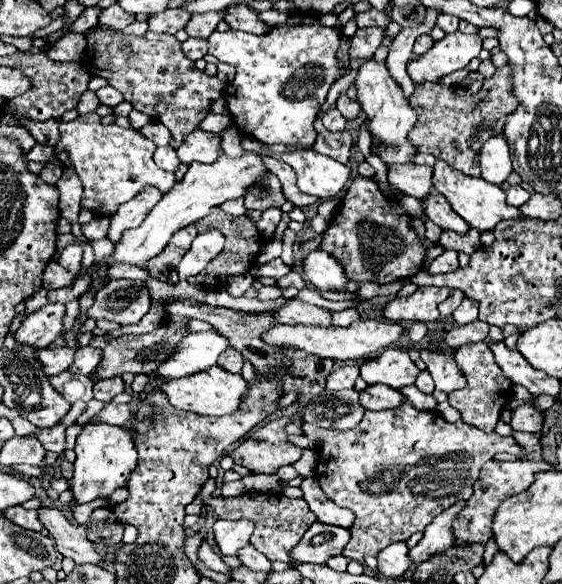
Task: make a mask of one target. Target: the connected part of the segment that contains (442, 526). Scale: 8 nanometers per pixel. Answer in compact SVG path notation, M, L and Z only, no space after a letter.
M455 503L449 509L445 509L445 513L441 513L427 529L425 529L425 537L417 543L417 547L411 549L411 559L413 565L419 565L421 561L427 561L433 553L441 553L447 551L453 545L453 521L457 521L457 513L461 513L461 509L465 509L467 503Z

